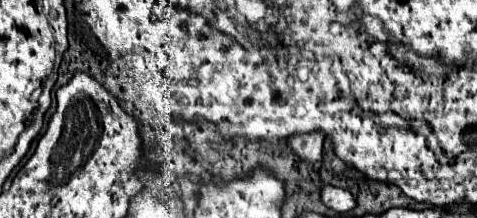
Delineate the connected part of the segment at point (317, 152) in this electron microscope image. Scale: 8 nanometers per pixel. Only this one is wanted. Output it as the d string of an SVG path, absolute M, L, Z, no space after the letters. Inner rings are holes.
M320 131L300 133L288 139L288 147L298 155L300 161L316 163L322 159L322 141L324 141L324 135Z

